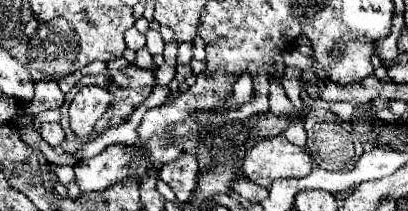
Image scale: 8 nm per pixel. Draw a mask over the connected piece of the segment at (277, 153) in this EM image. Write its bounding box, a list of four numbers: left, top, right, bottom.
[242,135,312,187]

